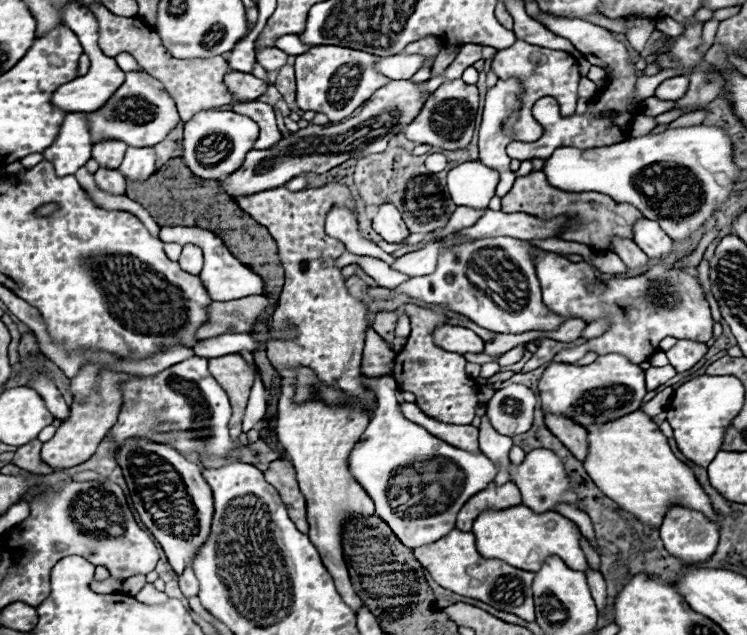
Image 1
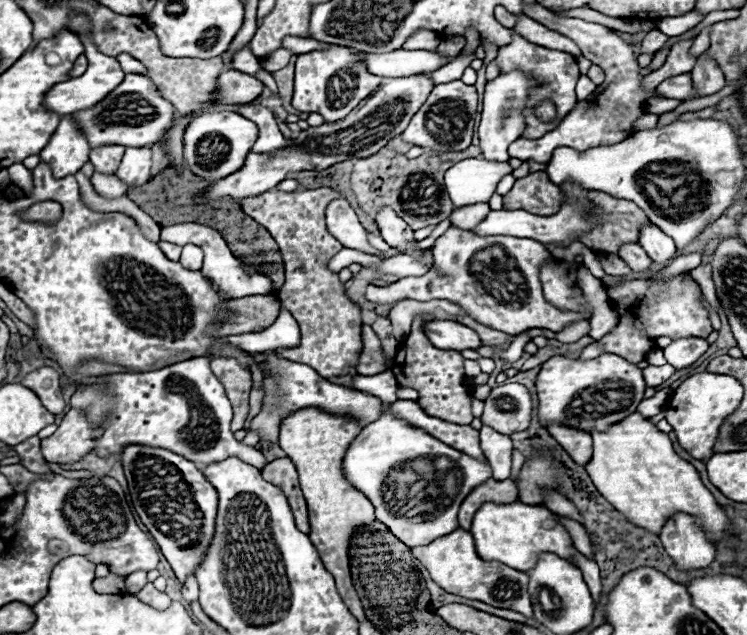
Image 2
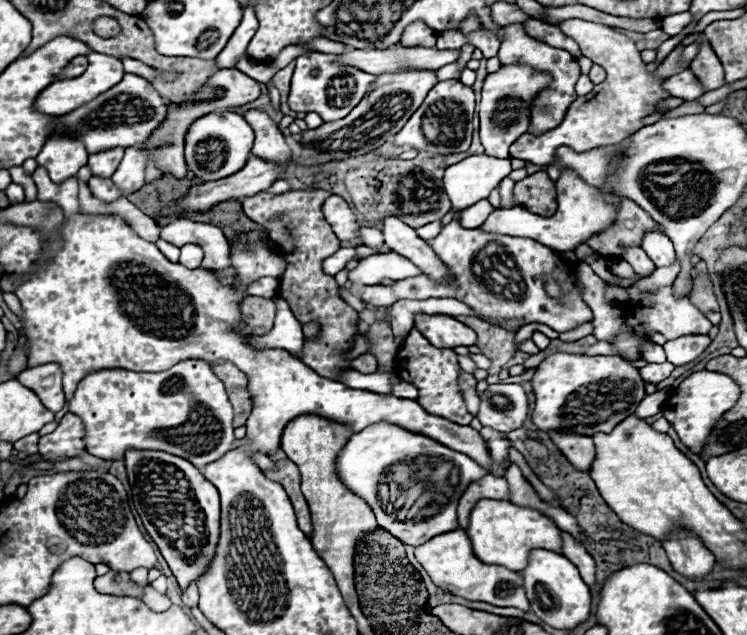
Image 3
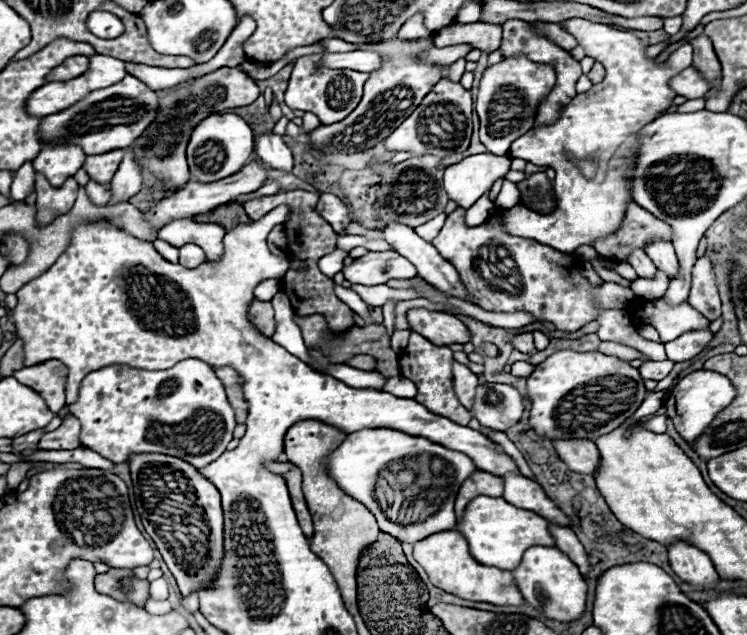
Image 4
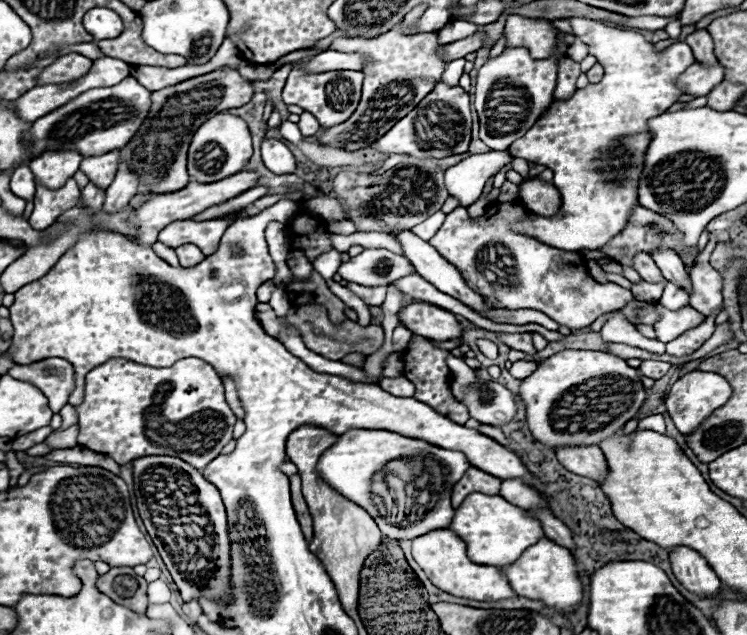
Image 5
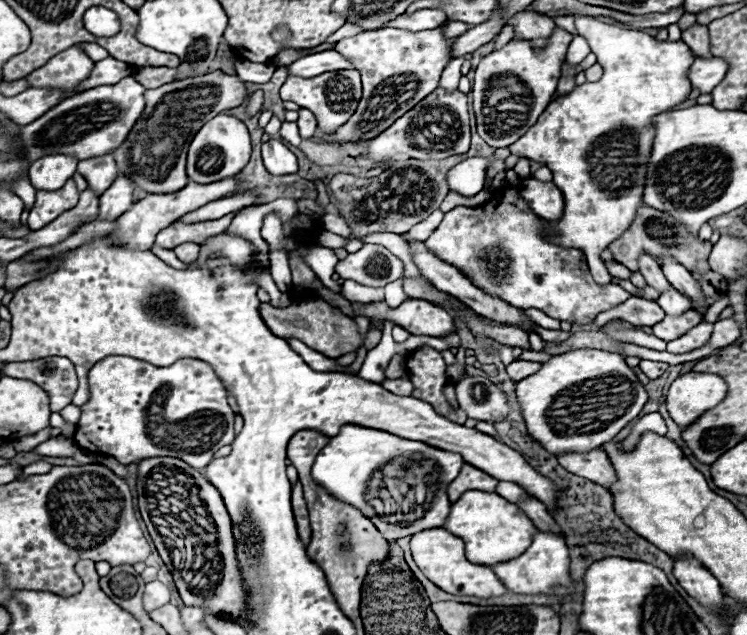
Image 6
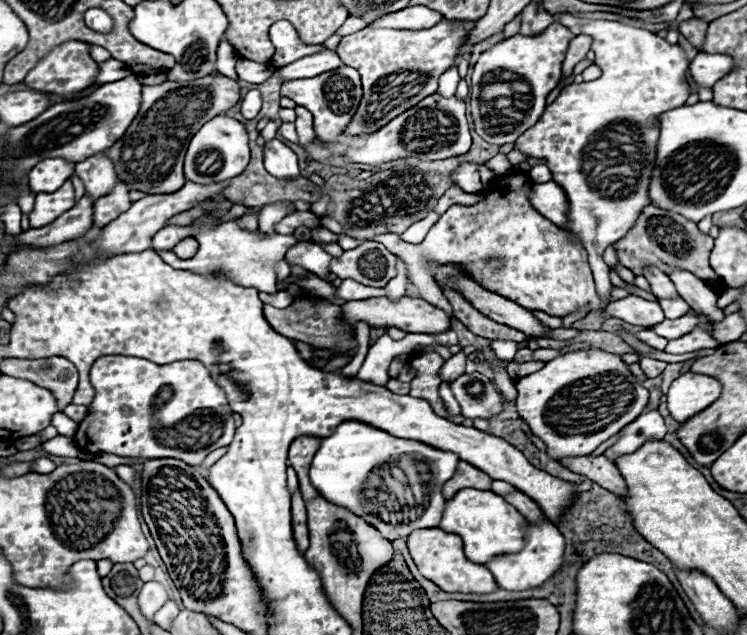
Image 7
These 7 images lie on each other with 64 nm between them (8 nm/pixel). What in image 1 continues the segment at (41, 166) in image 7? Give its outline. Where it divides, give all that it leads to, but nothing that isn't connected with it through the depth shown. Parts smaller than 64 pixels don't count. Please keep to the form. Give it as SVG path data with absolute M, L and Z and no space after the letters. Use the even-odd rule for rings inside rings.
M82 112L66 114L56 140L42 152L44 160L52 162L58 176L74 174L90 160L90 130Z

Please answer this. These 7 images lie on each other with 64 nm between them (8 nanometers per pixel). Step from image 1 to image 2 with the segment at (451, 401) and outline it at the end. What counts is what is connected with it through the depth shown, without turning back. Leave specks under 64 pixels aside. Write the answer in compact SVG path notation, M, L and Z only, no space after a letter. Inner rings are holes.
M416 316L414 318L414 324L412 324L411 332L406 337L405 341L401 345L397 357L395 357L396 364L410 364L410 378L408 378L403 371L394 370L394 374L397 378L397 382L400 386L409 387L415 389L420 398L418 398L418 404L420 408L424 408L430 416L436 416L436 418L442 418L446 422L454 422L454 424L470 424L474 420L472 412L470 412L470 394L468 394L468 388L464 386L464 366L462 366L462 356L460 352L454 352L454 350L430 350L434 348L430 344L430 340L426 338L422 326L432 320L432 316Z

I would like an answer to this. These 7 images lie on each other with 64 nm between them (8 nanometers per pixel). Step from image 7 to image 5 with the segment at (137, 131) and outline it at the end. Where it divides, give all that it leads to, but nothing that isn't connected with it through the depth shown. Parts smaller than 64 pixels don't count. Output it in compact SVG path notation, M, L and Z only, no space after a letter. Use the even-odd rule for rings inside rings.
M220 68L152 92L152 106L148 110L148 116L138 128L136 136L132 136L132 140L124 148L120 148L120 162L126 162L128 168L132 168L136 176L140 176L140 182L144 182L150 192L176 192L188 184L186 152L196 128L200 128L204 120L210 120L222 110L248 104L252 96L254 88L250 80L242 78L238 70L232 68Z

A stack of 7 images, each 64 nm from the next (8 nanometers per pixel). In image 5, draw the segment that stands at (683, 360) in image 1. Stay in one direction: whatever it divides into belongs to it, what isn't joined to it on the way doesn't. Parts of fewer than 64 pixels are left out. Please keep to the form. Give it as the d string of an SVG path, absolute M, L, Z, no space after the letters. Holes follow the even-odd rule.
M714 310L710 316L706 316L704 324L692 328L692 330L684 332L682 336L678 336L676 340L668 342L668 344L666 344L666 354L672 354L672 356L686 356L686 354L692 354L694 350L698 350L698 348L712 336L716 314L718 314L718 312Z

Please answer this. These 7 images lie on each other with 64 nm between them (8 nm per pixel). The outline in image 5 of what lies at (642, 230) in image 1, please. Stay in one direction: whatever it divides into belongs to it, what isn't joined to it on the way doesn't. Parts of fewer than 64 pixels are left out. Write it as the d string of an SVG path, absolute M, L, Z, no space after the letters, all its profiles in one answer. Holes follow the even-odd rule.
M660 248L660 250L652 252L652 258L656 260L658 268L662 270L662 274L668 282L674 282L676 286L680 286L680 288L684 288L686 292L692 294L692 282L690 282L690 276L686 272L686 266L672 250Z

